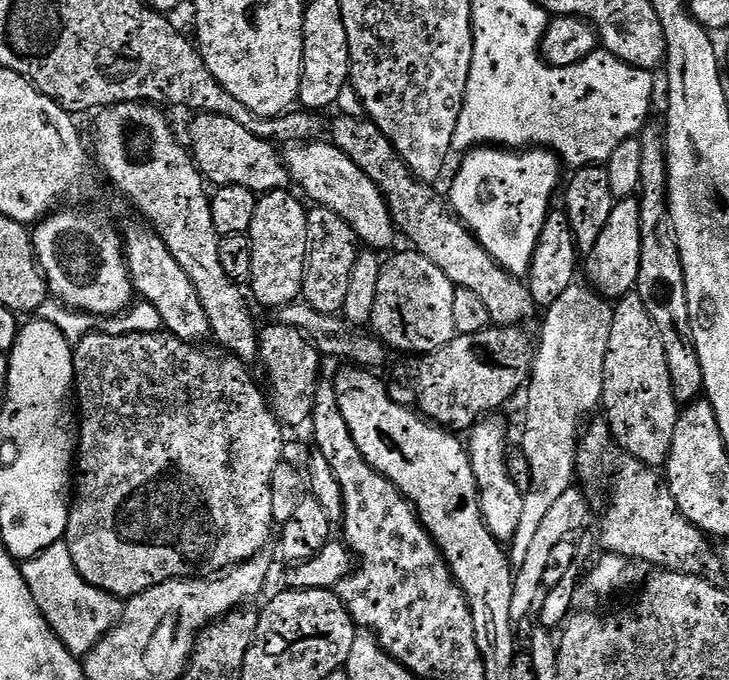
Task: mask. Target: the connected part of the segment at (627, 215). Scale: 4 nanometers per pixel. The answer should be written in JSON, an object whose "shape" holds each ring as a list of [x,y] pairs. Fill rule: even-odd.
{"shape":[[[633,196],[617,201],[606,229],[602,230],[597,245],[584,262],[584,271],[589,280],[587,283],[597,295],[614,302],[624,299],[635,289],[641,268],[641,230],[639,199]]]}

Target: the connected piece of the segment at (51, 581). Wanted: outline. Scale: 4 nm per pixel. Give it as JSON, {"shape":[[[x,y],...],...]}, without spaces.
{"shape":[[[61,542],[50,546],[33,560],[25,560],[22,571],[26,578],[26,586],[30,586],[30,594],[34,594],[34,602],[38,602],[38,610],[44,615],[44,621],[54,630],[54,634],[77,658],[87,657],[97,642],[103,640],[120,619],[122,604],[109,592],[90,586],[78,574],[74,566],[74,558],[70,558],[67,543]]]}

